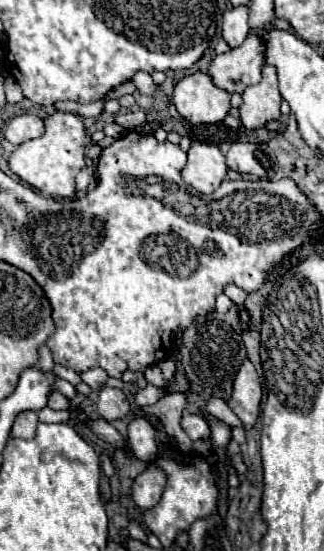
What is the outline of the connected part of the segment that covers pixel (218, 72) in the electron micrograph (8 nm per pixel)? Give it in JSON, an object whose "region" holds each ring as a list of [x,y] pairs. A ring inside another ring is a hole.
{"region":[[[249,34],[241,46],[229,50],[227,54],[215,56],[207,74],[217,88],[241,94],[247,86],[259,84],[263,66],[263,42],[257,34]]]}

